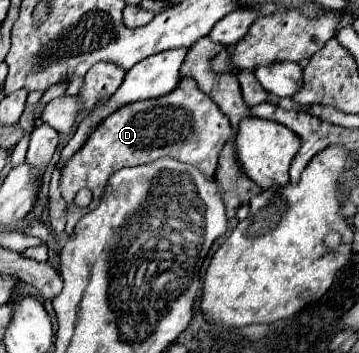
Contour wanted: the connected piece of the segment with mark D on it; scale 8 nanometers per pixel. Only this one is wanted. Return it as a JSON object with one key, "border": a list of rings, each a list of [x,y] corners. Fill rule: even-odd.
{"border":[[[184,76],[178,86],[164,98],[132,102],[118,108],[92,130],[84,146],[72,158],[68,158],[64,168],[60,170],[60,192],[62,198],[68,202],[66,232],[72,234],[76,222],[100,204],[106,180],[116,170],[124,166],[148,164],[162,156],[170,156],[180,162],[198,166],[206,176],[214,176],[220,150],[230,136],[232,128],[228,118],[214,104],[214,100],[198,88],[196,80],[192,80],[190,76]],[[82,188],[92,190],[92,202],[86,208],[74,206],[74,196]]]}

